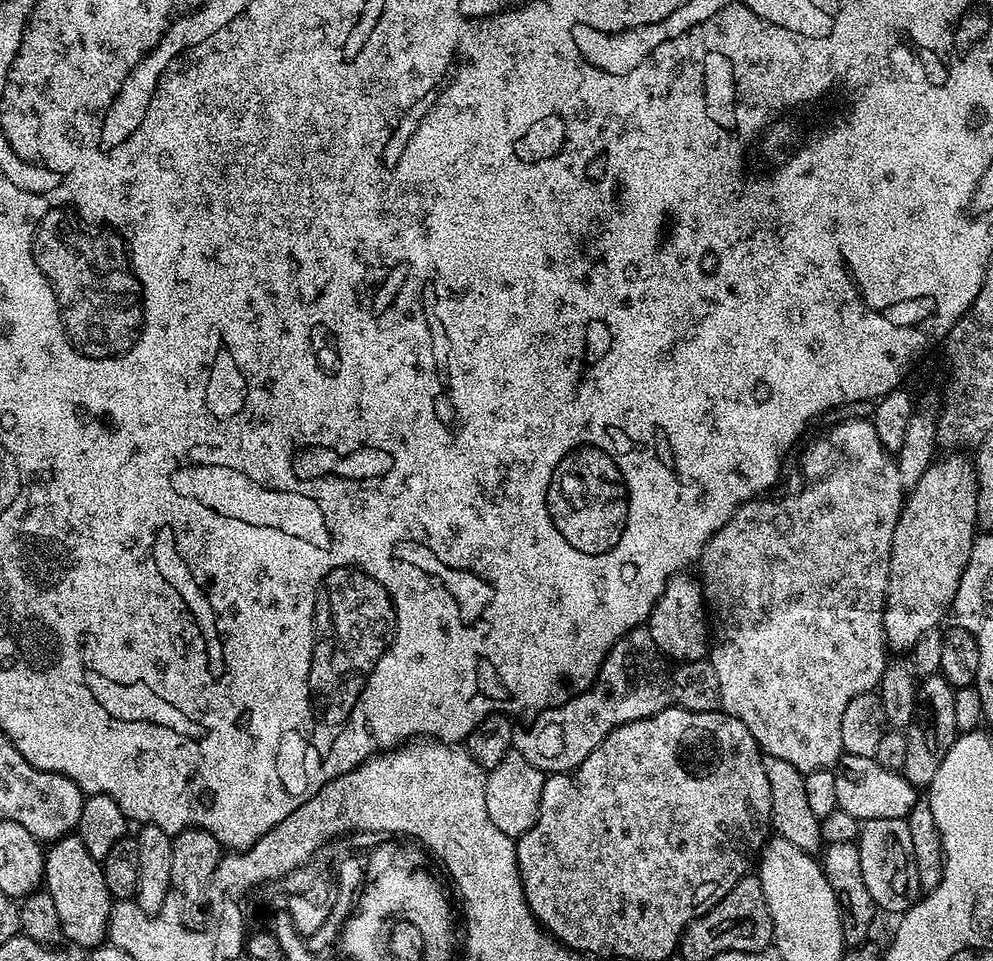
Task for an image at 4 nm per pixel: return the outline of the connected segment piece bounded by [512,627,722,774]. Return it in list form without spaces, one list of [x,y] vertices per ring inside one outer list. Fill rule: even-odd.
[[[643,627],[630,630],[609,650],[592,687],[565,704],[543,708],[535,713],[529,728],[517,727],[512,734],[515,751],[520,752],[530,766],[545,774],[572,772],[611,732],[618,730],[618,726],[653,716],[667,708],[685,708],[691,712],[721,711],[722,686],[718,686],[718,674],[714,671],[711,659],[677,662],[663,654],[644,656],[644,640],[646,644]]]

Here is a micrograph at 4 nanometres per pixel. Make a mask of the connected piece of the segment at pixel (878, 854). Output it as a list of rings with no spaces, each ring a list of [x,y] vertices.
[[[878,818],[859,825],[858,843],[862,854],[862,878],[866,878],[866,890],[874,898],[877,909],[903,914],[921,899],[922,889],[918,882],[918,866],[914,862],[914,846],[910,843],[910,826],[904,818]]]

